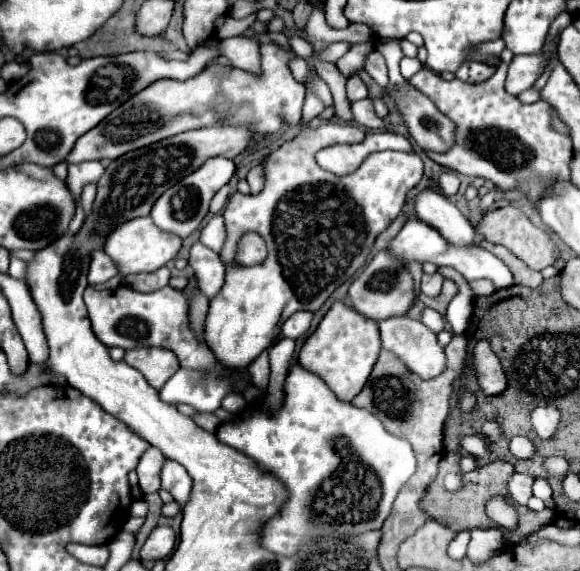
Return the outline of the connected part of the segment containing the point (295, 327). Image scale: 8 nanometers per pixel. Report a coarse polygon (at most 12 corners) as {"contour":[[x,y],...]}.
{"contour":[[296,312],[282,324],[282,334],[296,340],[310,328],[312,312]]}

